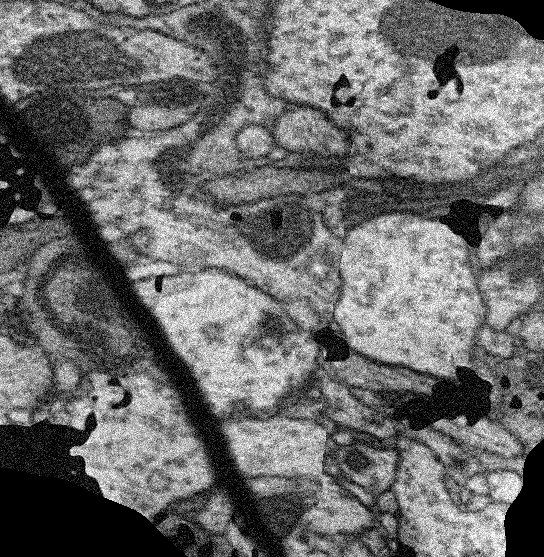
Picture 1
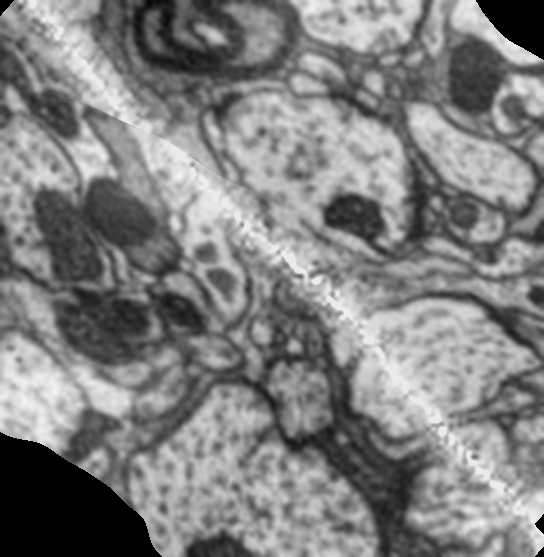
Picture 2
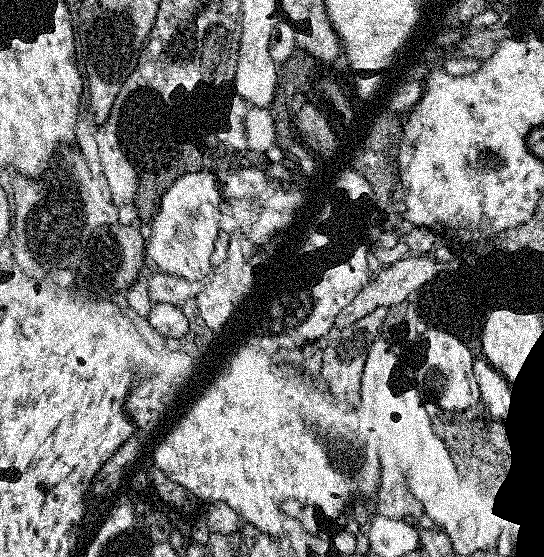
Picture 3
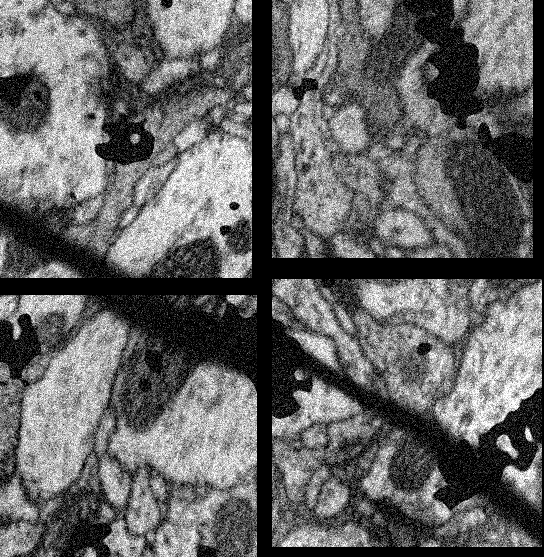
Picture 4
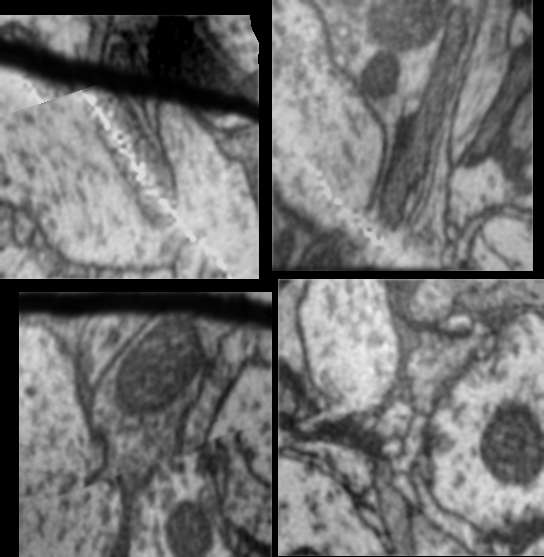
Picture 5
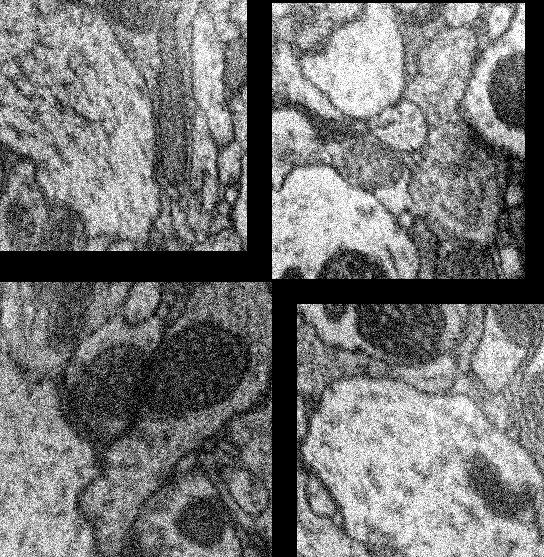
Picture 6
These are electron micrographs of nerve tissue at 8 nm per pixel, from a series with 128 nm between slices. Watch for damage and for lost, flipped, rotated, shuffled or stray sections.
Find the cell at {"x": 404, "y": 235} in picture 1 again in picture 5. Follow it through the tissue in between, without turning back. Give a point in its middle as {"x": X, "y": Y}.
{"x": 93, "y": 159}

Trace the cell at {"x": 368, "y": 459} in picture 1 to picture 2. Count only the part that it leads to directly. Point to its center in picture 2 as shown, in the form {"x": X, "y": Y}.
{"x": 471, "y": 220}

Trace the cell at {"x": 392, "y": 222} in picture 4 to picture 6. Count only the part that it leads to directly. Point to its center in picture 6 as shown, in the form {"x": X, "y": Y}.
{"x": 146, "y": 296}

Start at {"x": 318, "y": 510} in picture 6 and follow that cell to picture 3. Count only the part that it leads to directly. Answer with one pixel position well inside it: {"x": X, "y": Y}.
{"x": 222, "y": 518}

